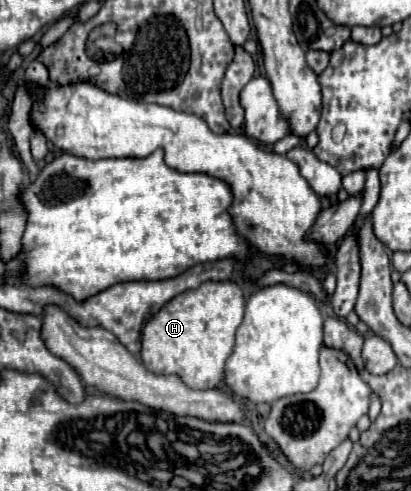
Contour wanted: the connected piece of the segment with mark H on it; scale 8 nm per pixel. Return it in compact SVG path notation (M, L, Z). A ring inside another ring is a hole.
M204 281L198 289L170 299L142 329L142 363L158 375L178 375L192 389L214 389L224 379L224 365L234 347L234 333L244 317L242 289L232 281Z

